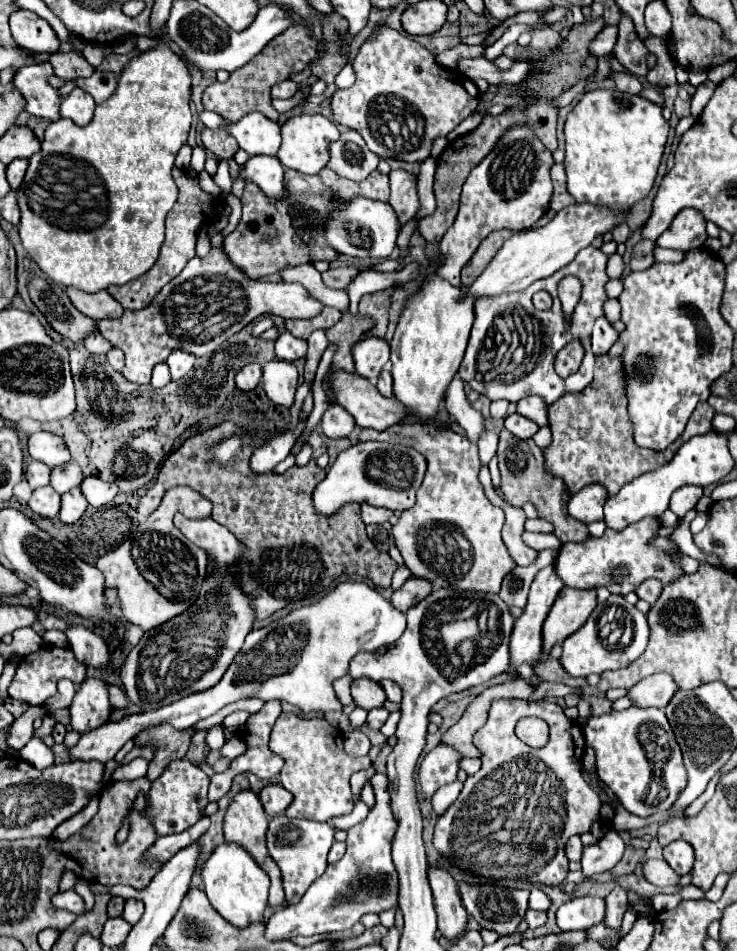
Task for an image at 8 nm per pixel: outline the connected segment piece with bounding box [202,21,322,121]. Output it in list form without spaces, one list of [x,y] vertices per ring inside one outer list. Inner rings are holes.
[[[296,21],[286,31],[276,35],[248,65],[236,69],[230,73],[230,79],[226,83],[214,83],[204,91],[204,109],[220,113],[228,121],[238,121],[246,113],[260,111],[270,119],[278,119],[278,113],[270,105],[270,89],[272,85],[288,79],[292,73],[302,71],[310,61],[318,57],[318,51],[322,49],[320,43],[316,43],[308,31],[308,27],[302,21]]]

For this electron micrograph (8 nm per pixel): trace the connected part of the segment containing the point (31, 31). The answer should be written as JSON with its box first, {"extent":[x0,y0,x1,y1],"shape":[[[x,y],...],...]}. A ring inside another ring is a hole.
{"extent":[10,9,58,53],"shape":[[[26,9],[14,11],[10,15],[10,29],[12,29],[14,41],[22,49],[30,49],[30,53],[58,51],[58,37],[54,29],[32,11],[26,11]]]}

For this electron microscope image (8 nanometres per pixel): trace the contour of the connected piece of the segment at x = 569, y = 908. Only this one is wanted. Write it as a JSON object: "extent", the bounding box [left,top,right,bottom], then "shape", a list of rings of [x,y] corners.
{"extent":[556,895,606,931],"shape":[[[586,895],[564,903],[556,913],[556,923],[562,931],[576,931],[602,923],[604,915],[606,915],[606,901],[602,897]]]}

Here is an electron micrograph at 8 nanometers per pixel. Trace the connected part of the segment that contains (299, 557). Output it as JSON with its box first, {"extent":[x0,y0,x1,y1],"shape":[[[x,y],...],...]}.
{"extent":[138,423,398,619],"shape":[[[222,423],[218,427],[212,427],[204,433],[188,437],[172,455],[166,457],[158,471],[156,483],[146,491],[146,495],[138,503],[138,513],[148,517],[162,501],[162,497],[170,487],[176,485],[188,485],[190,489],[202,493],[206,499],[212,501],[212,519],[224,527],[228,527],[248,549],[244,557],[244,565],[240,565],[240,581],[244,581],[244,591],[252,597],[252,605],[258,613],[258,619],[266,619],[272,613],[284,609],[292,599],[296,603],[322,595],[332,587],[332,579],[340,577],[342,573],[358,573],[364,579],[370,579],[374,585],[388,589],[394,571],[398,569],[396,561],[388,553],[380,553],[374,543],[366,535],[366,525],[360,517],[360,505],[344,505],[336,517],[320,517],[312,509],[312,489],[326,477],[326,471],[316,465],[314,459],[306,467],[290,467],[284,475],[276,473],[264,473],[256,475],[250,471],[250,449],[244,449],[228,469],[202,469],[204,467],[204,445],[212,445],[212,441],[220,441],[224,433],[232,433],[232,423]]]}

